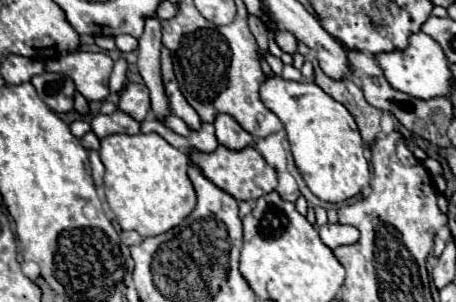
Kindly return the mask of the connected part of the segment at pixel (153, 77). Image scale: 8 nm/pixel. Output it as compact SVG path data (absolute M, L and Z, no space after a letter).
M157 16L145 18L145 28L139 38L137 48L137 68L139 74L149 88L151 94L151 106L155 116L169 114L167 96L163 94L163 80L161 80L161 68L159 68L159 48L161 48L161 20Z

